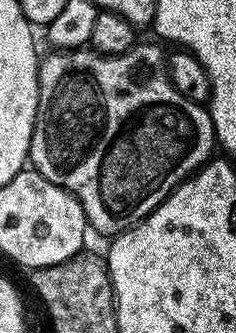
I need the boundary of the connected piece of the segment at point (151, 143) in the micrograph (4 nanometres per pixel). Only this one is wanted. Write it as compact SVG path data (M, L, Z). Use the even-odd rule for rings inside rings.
M136 43L124 53L99 53L90 47L64 49L48 52L39 62L39 102L29 161L49 183L57 183L79 200L94 232L114 235L132 229L216 152L210 112L177 91L166 70L164 46L159 45Z

